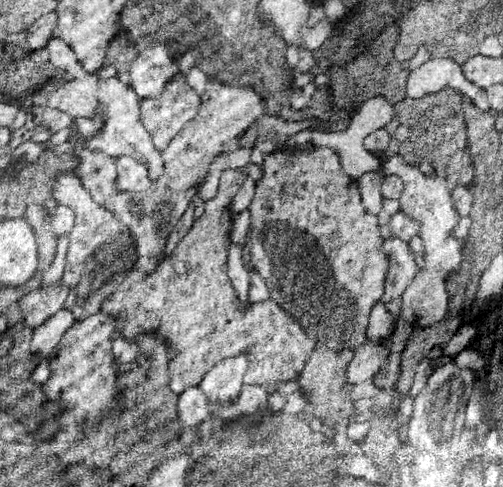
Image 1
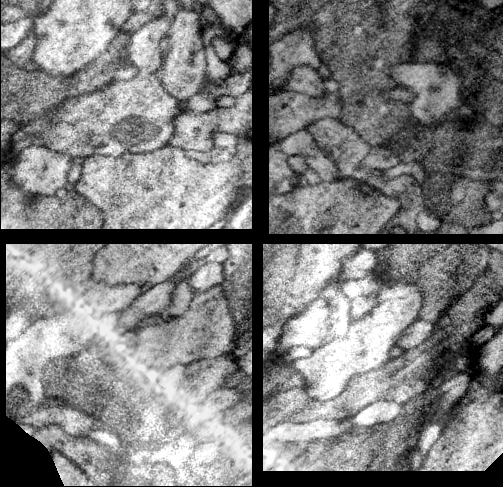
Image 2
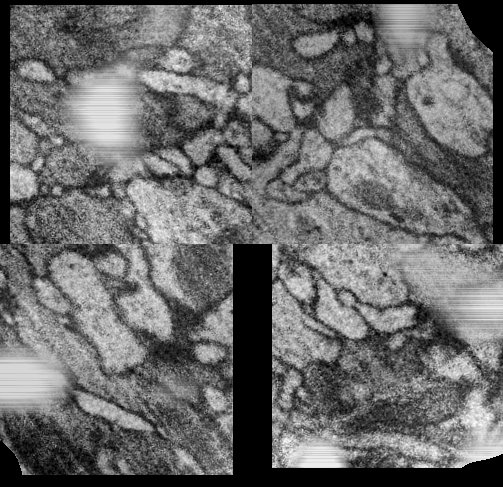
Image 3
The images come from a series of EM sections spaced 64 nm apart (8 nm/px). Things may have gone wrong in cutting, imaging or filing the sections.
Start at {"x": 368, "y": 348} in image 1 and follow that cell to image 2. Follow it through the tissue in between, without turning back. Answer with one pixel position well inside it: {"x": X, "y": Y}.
{"x": 217, "y": 403}

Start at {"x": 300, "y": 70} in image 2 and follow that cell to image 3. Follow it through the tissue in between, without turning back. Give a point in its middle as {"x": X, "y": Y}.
{"x": 251, "y": 101}

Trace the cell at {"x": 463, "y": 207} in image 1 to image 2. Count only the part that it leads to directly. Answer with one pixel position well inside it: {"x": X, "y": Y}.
{"x": 417, "y": 334}

